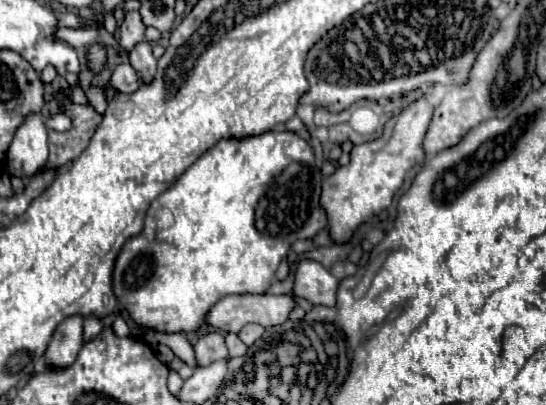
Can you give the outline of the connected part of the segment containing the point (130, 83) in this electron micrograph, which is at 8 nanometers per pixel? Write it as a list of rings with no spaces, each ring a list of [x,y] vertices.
[[[118,65],[108,79],[108,87],[118,93],[134,93],[140,87],[140,81],[130,65]]]

